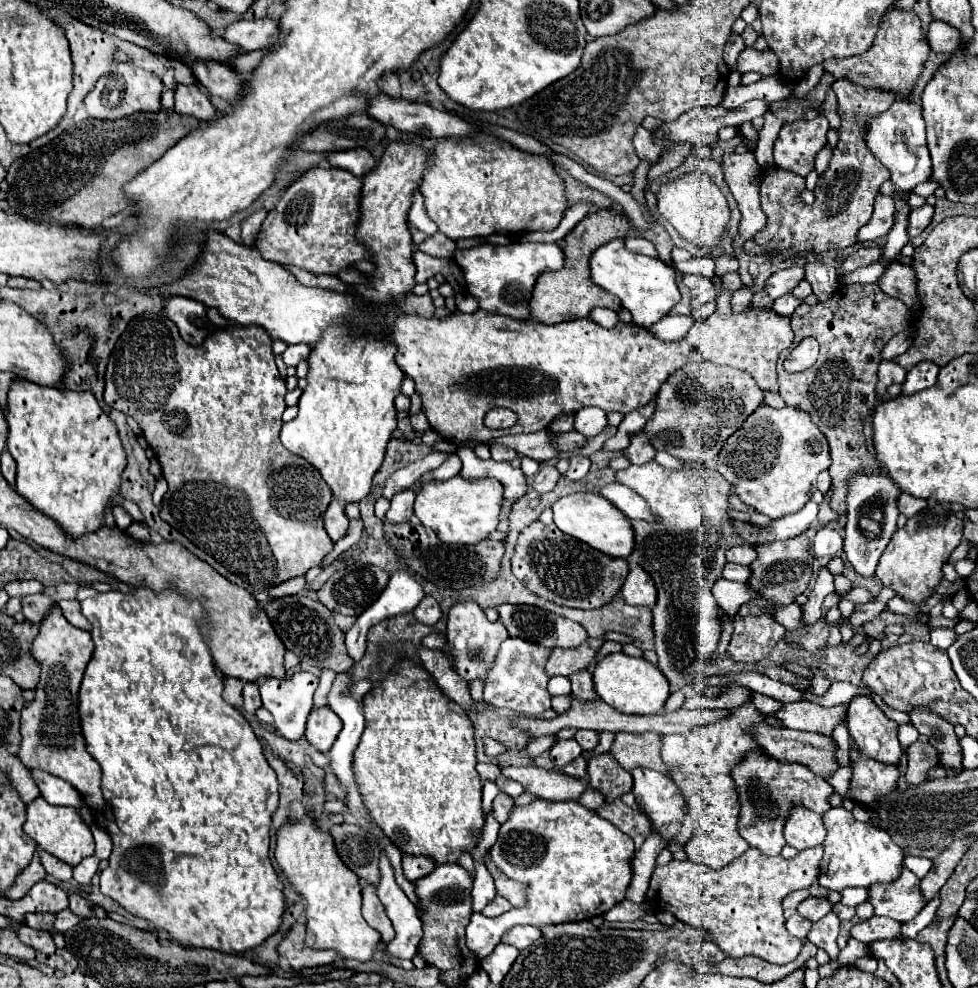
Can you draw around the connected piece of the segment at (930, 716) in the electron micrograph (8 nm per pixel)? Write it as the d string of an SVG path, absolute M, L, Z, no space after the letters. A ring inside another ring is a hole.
M915 706L909 712L909 718L911 724L919 730L919 734L925 734L929 738L929 744L937 748L941 764L947 770L961 770L961 756L957 756L959 738L953 732L953 724L949 724L945 718L941 718L927 706Z

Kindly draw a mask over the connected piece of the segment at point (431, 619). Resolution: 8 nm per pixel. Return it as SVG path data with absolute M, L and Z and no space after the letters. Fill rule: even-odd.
M425 596L423 602L413 610L413 614L415 614L415 618L417 618L419 622L433 626L433 624L441 618L441 608L439 608L439 604L437 604L435 598Z

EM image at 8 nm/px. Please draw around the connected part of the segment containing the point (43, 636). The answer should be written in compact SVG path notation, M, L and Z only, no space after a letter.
M55 606L49 616L41 622L37 640L31 648L35 660L41 664L41 680L35 690L35 700L27 704L27 708L21 712L21 748L19 748L19 760L27 768L41 768L45 772L51 772L67 782L71 782L79 794L85 798L87 806L95 812L97 824L105 826L105 818L101 816L105 802L103 794L99 790L101 784L101 768L97 760L85 750L85 740L81 734L79 724L79 712L77 712L77 692L83 680L83 672L87 662L93 654L93 640L91 634L75 628L65 620L59 606Z

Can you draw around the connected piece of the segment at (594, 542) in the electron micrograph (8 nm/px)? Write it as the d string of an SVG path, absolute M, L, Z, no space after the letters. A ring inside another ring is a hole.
M593 492L569 494L557 500L551 508L555 512L555 524L561 532L589 544L591 548L603 554L609 554L611 558L627 560L629 554L633 552L635 534L631 520L623 512L617 512L617 508L613 508L613 504L609 504L609 500L605 500L601 494L593 494Z

